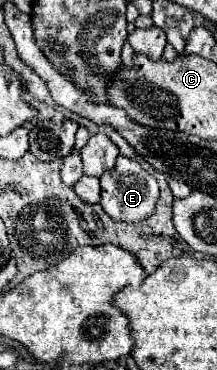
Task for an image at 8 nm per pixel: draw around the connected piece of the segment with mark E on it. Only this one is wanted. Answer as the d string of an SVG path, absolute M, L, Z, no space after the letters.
M119 155L117 165L101 175L101 207L113 221L123 223L139 223L149 219L155 213L155 205L159 199L159 185L153 175L149 175L137 161Z

